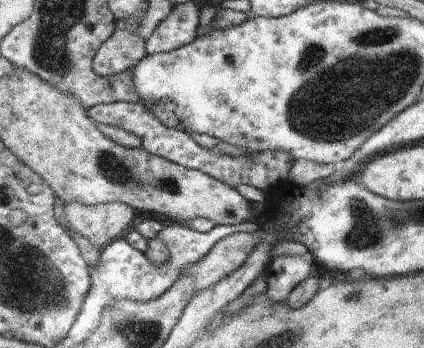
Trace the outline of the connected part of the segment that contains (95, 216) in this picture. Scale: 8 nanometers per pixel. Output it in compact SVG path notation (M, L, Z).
M66 202L65 219L73 231L90 239L99 249L110 241L124 237L132 229L135 211L119 202L87 205L79 202Z

